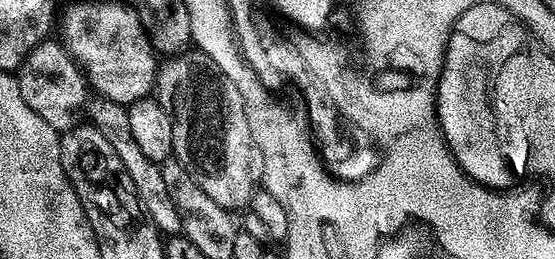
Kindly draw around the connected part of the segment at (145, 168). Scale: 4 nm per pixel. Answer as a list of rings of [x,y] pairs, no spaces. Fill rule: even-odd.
[[[94,94],[88,98],[84,105],[84,116],[86,120],[96,129],[101,131],[101,135],[112,144],[113,149],[121,159],[125,175],[133,180],[133,185],[137,188],[138,198],[141,199],[142,207],[146,211],[154,225],[165,235],[175,235],[181,231],[180,216],[173,204],[173,199],[166,190],[165,179],[162,166],[151,161],[142,154],[138,144],[134,141],[134,136],[130,129],[129,115],[126,106],[117,104],[115,100]]]

